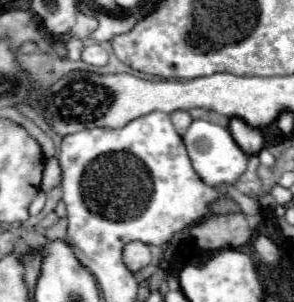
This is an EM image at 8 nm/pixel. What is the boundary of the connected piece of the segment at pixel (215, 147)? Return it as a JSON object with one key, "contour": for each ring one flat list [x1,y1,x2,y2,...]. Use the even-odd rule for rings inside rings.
{"contour":[[196,119,188,127,188,131,184,133,184,143,186,143,188,155,192,159,192,167,196,169,196,173,200,175,200,179,206,185,210,185,210,187,220,185,220,183,230,183,232,185,246,171,248,157,236,145,236,141,232,139,232,135,230,135,230,131,226,127,220,127,216,123,204,121,204,119]]}

